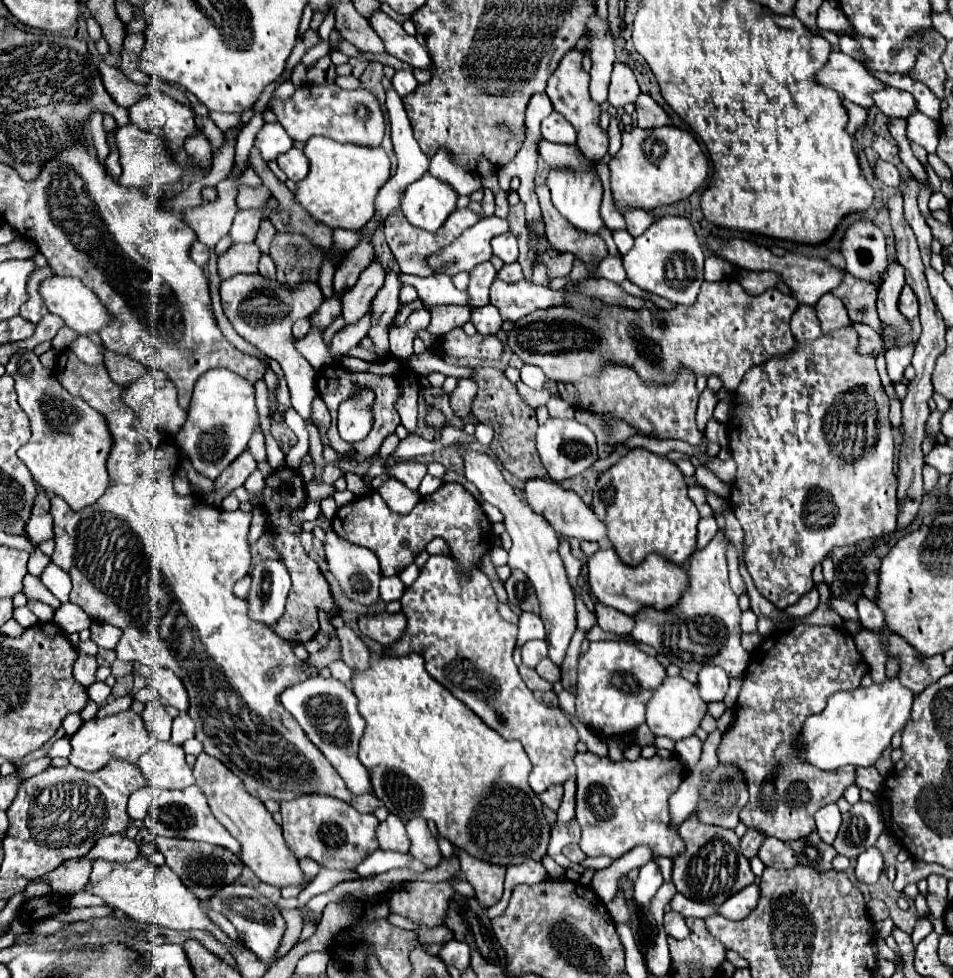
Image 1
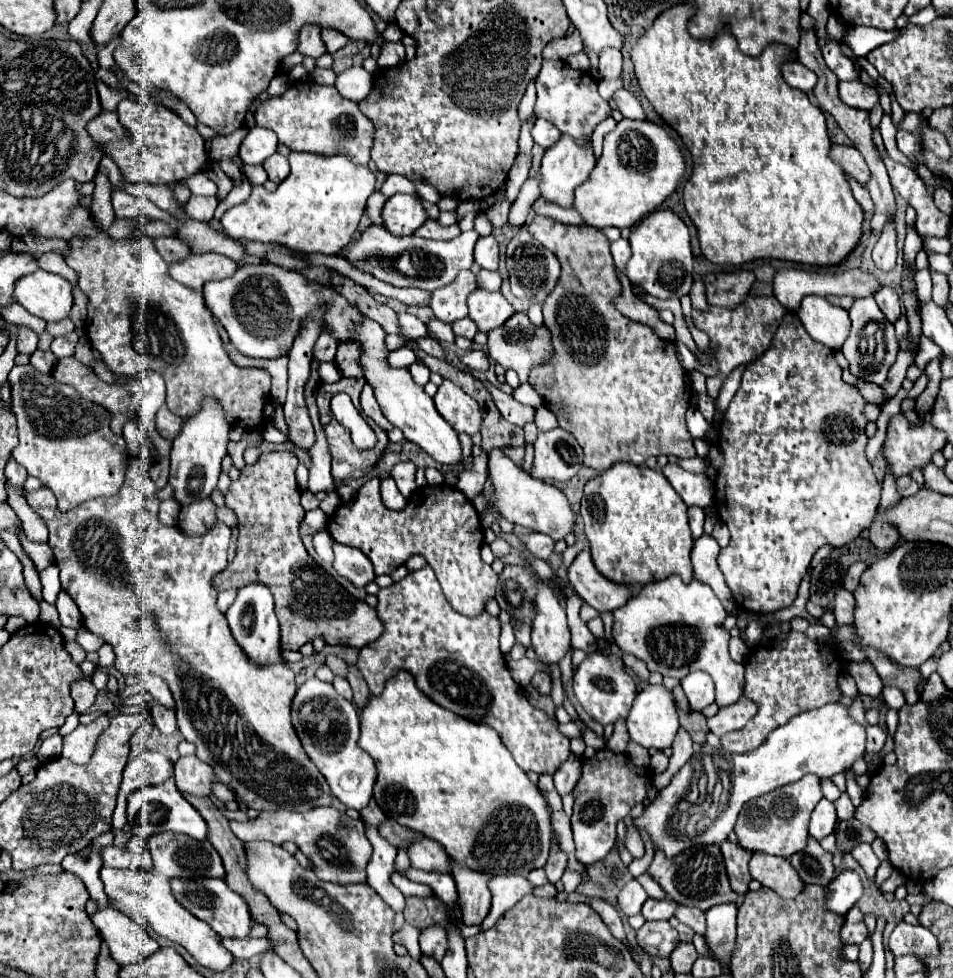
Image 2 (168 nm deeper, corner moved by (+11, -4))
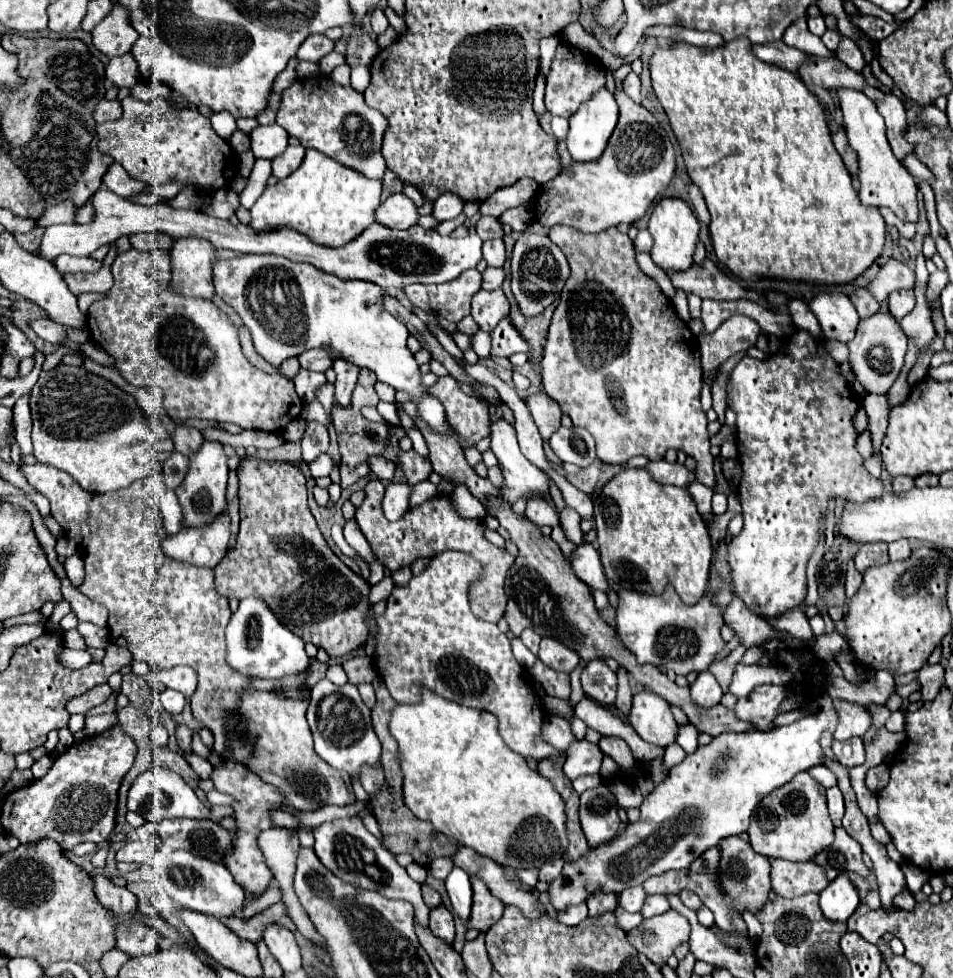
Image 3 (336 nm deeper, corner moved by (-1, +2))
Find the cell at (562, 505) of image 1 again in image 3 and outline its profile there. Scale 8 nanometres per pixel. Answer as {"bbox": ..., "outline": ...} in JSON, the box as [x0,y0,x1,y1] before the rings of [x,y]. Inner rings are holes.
{"bbox":[486,419,550,515],"outline":[[[500,419],[498,423],[492,423],[490,437],[492,437],[492,451],[494,451],[496,459],[498,459],[500,469],[502,469],[504,485],[500,487],[498,495],[488,495],[486,497],[486,513],[494,515],[498,509],[502,509],[504,505],[516,503],[518,499],[524,499],[524,501],[530,501],[530,499],[548,499],[548,495],[550,495],[550,477],[542,469],[538,469],[536,465],[532,465],[522,455],[522,451],[518,447],[518,441],[516,441],[514,427],[510,423],[506,423],[504,419]]]}

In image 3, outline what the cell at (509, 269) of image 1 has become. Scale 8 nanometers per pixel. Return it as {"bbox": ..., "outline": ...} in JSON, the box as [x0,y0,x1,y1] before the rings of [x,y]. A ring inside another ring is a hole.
{"bbox":[482,267,504,289],"outline":[[[488,267],[488,269],[482,273],[482,277],[484,277],[482,289],[498,289],[498,287],[502,287],[502,283],[504,283],[504,269]]]}

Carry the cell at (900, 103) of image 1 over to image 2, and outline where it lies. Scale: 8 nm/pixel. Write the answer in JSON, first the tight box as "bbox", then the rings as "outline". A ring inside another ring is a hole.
{"bbox":[838,81,878,111],"outline":[[[840,81],[838,95],[846,105],[856,107],[856,109],[864,109],[864,111],[870,111],[878,103],[876,89],[864,85],[862,81]]]}

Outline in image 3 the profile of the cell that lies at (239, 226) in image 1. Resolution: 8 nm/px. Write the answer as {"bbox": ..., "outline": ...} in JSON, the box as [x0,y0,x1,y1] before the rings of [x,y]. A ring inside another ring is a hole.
{"bbox":[250,149,382,247],"outline":[[[306,149],[302,165],[288,179],[264,189],[260,199],[250,209],[250,227],[258,231],[290,227],[304,233],[314,243],[340,247],[374,223],[374,211],[380,205],[380,195],[382,181],[368,179],[316,149]]]}

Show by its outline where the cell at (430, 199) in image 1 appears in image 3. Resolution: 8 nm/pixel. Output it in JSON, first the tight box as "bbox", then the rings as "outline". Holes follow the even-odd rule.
{"bbox":[376,193,420,229],"outline":[[[404,193],[390,195],[378,209],[376,209],[376,221],[390,227],[390,229],[408,229],[416,225],[420,219],[418,207],[412,199],[408,199]]]}

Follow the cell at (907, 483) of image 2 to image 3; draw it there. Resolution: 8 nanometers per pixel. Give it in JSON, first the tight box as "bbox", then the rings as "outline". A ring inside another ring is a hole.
{"bbox":[892,477,916,493],"outline":[[[894,477],[892,485],[894,485],[894,491],[896,491],[896,493],[904,493],[904,491],[910,491],[910,489],[916,487],[914,481],[916,481],[916,479],[912,479],[912,477]]]}

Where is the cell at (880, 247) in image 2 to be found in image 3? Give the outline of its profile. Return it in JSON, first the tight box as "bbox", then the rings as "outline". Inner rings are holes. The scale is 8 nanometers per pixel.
{"bbox":[838,89,918,223],"outline":[[[838,89],[840,97],[840,107],[844,113],[844,123],[846,123],[846,135],[852,145],[852,149],[858,153],[858,163],[860,163],[860,199],[864,205],[872,207],[888,207],[896,213],[898,219],[902,221],[912,221],[916,223],[918,219],[918,207],[916,207],[916,193],[918,187],[910,173],[896,161],[888,139],[886,139],[886,125],[884,119],[880,117],[876,103],[870,101],[864,93],[858,93],[854,89]]]}

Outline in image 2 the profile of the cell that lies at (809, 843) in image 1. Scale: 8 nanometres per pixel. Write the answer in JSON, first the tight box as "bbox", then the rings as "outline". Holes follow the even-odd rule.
{"bbox":[790,839,834,885],"outline":[[[808,839],[806,849],[800,853],[794,853],[790,857],[790,863],[800,873],[804,883],[828,885],[834,879],[832,853],[824,851],[816,839]]]}

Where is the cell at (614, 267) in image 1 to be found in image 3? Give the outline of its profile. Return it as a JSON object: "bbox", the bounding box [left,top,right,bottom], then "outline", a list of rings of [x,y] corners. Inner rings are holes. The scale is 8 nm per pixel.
{"bbox":[698,315,758,411],"outline":[[[742,315],[730,317],[714,333],[698,333],[700,359],[704,371],[700,401],[704,411],[712,407],[712,393],[710,385],[706,383],[706,377],[712,371],[716,371],[728,357],[752,347],[756,343],[756,337],[758,337],[758,323]]]}

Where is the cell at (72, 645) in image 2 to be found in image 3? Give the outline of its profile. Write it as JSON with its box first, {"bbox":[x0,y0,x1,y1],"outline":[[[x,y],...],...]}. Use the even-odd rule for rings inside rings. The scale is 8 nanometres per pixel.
{"bbox":[64,629,86,649],"outline":[[[76,629],[64,633],[64,645],[70,647],[70,649],[86,649],[86,641]]]}

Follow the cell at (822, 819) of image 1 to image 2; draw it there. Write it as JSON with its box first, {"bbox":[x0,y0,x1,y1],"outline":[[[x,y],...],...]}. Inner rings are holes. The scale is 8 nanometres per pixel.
{"bbox":[810,799,838,841],"outline":[[[820,799],[820,803],[816,805],[816,809],[812,813],[812,819],[810,819],[810,835],[818,841],[824,839],[826,835],[832,833],[836,821],[838,821],[838,817],[836,817],[834,803],[830,803],[828,799]]]}

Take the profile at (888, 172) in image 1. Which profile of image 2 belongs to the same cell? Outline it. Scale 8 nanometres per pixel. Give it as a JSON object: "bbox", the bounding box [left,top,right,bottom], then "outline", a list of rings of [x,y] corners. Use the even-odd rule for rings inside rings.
{"bbox":[830,143,870,185],"outline":[[[832,143],[830,159],[842,167],[842,171],[844,171],[846,177],[856,179],[860,185],[866,185],[868,183],[870,171],[868,171],[868,167],[866,167],[864,157],[860,155],[860,151],[856,151],[856,147]]]}

